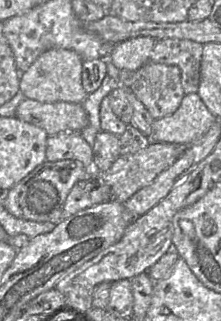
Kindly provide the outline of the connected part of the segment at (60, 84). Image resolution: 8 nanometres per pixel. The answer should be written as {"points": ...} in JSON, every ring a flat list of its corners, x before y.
{"points":[[52,48,43,52,33,64,20,73,20,92,26,98,40,102,69,102,80,103,89,94,84,90,81,82,83,59,73,50]]}

